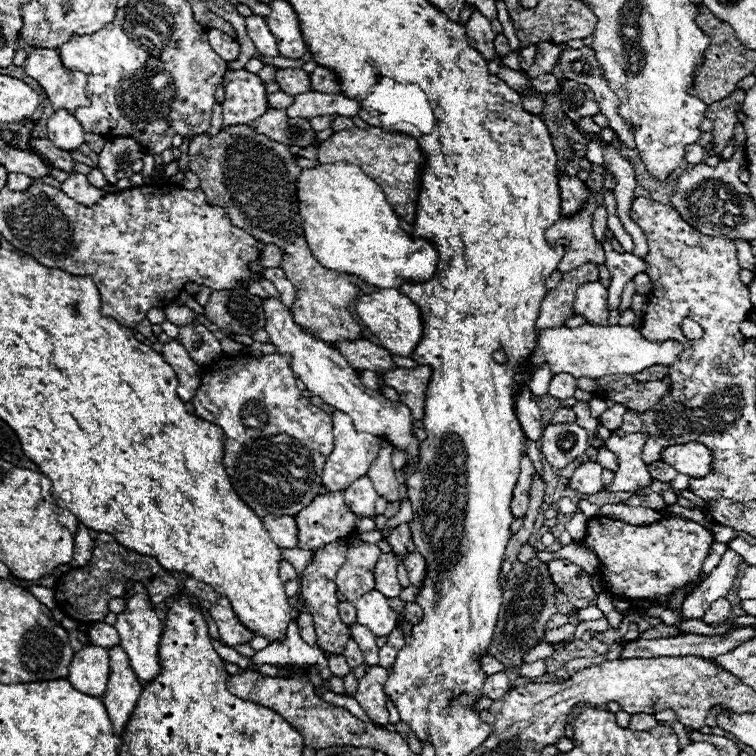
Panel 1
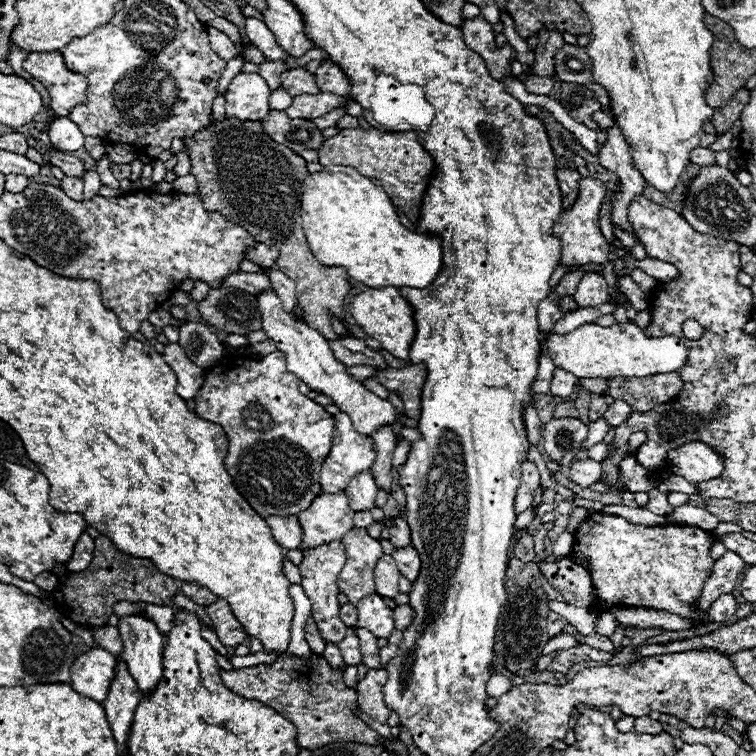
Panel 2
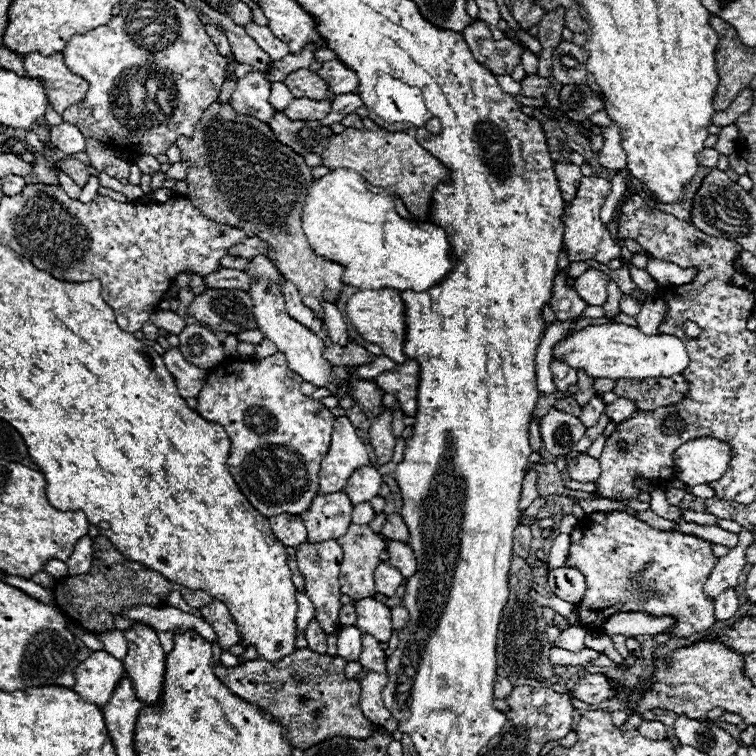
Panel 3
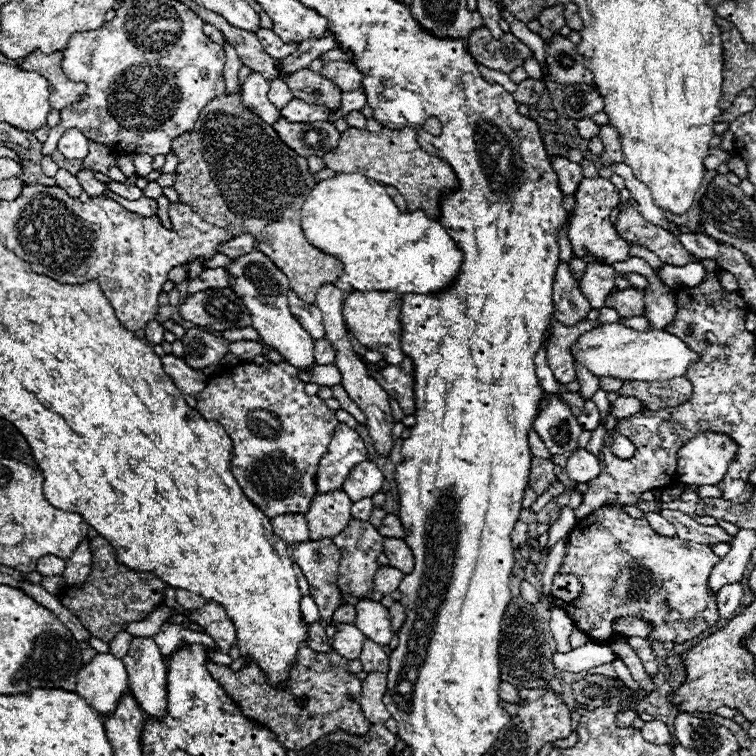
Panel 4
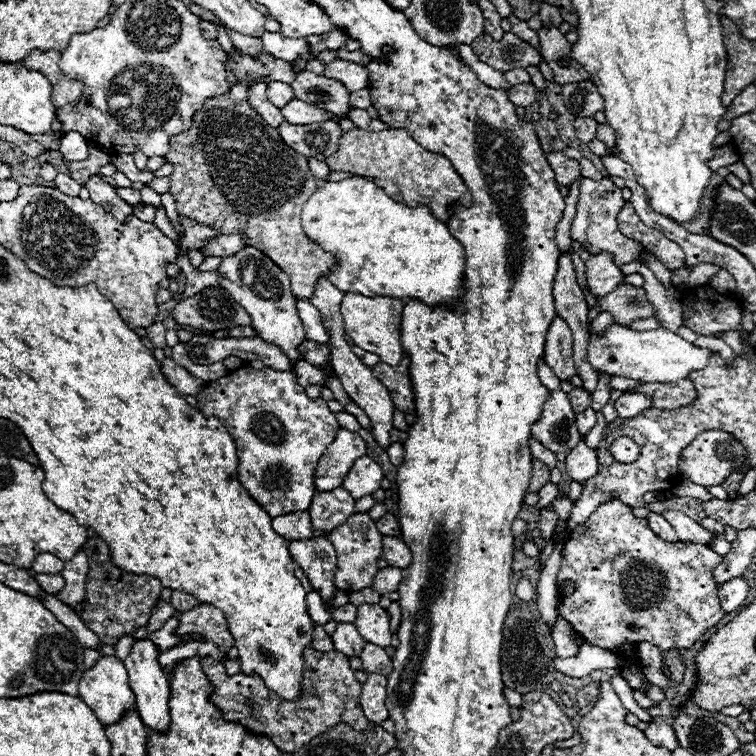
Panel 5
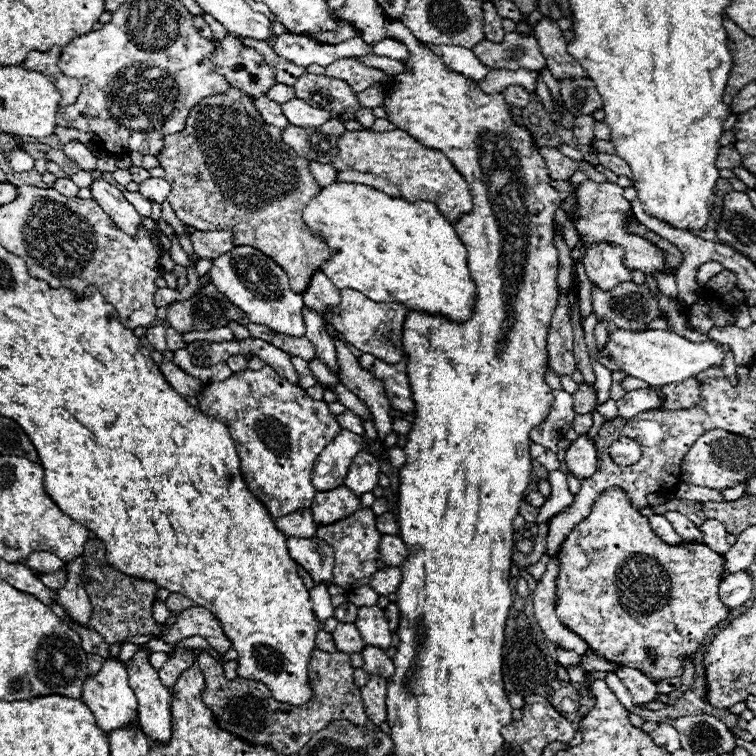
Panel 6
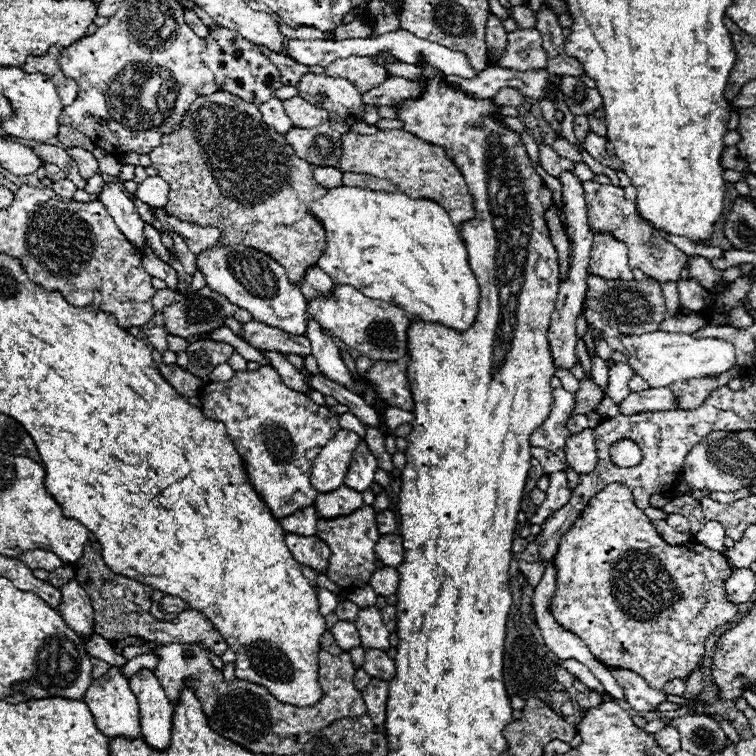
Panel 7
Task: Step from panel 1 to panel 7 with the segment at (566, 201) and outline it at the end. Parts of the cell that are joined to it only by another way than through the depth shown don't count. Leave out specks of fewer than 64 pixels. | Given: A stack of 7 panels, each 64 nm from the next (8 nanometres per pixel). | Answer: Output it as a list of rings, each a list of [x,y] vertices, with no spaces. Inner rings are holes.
[[[540,144],[540,164],[542,164],[542,168],[550,174],[550,176],[554,176],[554,178],[560,178],[562,176],[562,172],[572,172],[572,168],[576,166],[572,160],[568,160],[568,158],[562,158],[562,156],[558,156],[550,146],[546,146],[546,144]]]

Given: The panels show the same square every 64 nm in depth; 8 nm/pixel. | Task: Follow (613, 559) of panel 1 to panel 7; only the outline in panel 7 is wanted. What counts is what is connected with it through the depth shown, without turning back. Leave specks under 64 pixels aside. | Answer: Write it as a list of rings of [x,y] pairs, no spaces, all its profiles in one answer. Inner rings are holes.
[[[610,484],[606,486],[604,490],[600,490],[592,500],[590,504],[584,508],[584,512],[580,514],[580,518],[572,524],[572,528],[564,534],[564,538],[560,540],[560,546],[558,546],[558,552],[554,556],[554,566],[556,566],[556,572],[558,572],[558,578],[556,578],[556,592],[554,592],[554,600],[552,600],[552,614],[556,618],[556,622],[560,626],[564,626],[566,630],[574,632],[576,636],[580,636],[590,652],[594,654],[594,658],[606,666],[612,666],[612,668],[626,668],[626,670],[634,670],[638,672],[642,678],[646,678],[646,682],[652,686],[652,688],[662,688],[668,680],[674,680],[674,678],[686,678],[690,670],[694,670],[698,664],[700,664],[700,658],[704,654],[704,642],[708,638],[708,634],[716,628],[720,628],[722,624],[726,622],[732,622],[736,612],[738,612],[738,606],[728,602],[726,598],[726,592],[724,592],[724,580],[726,576],[730,576],[730,566],[728,566],[728,560],[724,554],[720,552],[714,552],[698,542],[686,542],[686,544],[680,544],[680,546],[672,546],[672,544],[666,544],[662,540],[662,536],[654,530],[650,518],[634,506],[632,502],[632,494],[630,490],[624,486],[624,484]]]

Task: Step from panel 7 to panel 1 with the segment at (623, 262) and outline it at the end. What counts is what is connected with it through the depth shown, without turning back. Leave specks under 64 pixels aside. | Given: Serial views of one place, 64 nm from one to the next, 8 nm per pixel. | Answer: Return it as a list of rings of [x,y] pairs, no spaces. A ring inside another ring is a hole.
[[[600,282],[584,284],[576,292],[574,314],[588,318],[588,322],[592,322],[592,324],[602,324],[608,316],[606,298],[608,298],[608,292]]]

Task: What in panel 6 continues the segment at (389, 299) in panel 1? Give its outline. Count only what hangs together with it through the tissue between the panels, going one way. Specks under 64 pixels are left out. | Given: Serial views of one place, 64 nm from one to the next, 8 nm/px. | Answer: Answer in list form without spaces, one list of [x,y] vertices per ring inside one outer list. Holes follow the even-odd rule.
[[[342,290],[340,292],[340,308],[338,314],[330,316],[334,328],[344,336],[346,342],[356,346],[362,352],[376,356],[378,360],[386,360],[388,364],[396,364],[402,360],[402,324],[406,318],[406,306],[398,302],[374,302],[356,290]]]

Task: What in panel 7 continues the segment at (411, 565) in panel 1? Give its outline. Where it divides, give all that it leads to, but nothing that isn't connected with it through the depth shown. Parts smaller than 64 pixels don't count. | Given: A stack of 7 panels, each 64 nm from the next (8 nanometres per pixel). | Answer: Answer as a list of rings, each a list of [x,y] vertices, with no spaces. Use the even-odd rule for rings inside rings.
[[[384,534],[384,536],[380,536],[374,552],[376,552],[376,558],[382,564],[390,564],[390,566],[398,568],[404,562],[402,536],[400,534]]]

